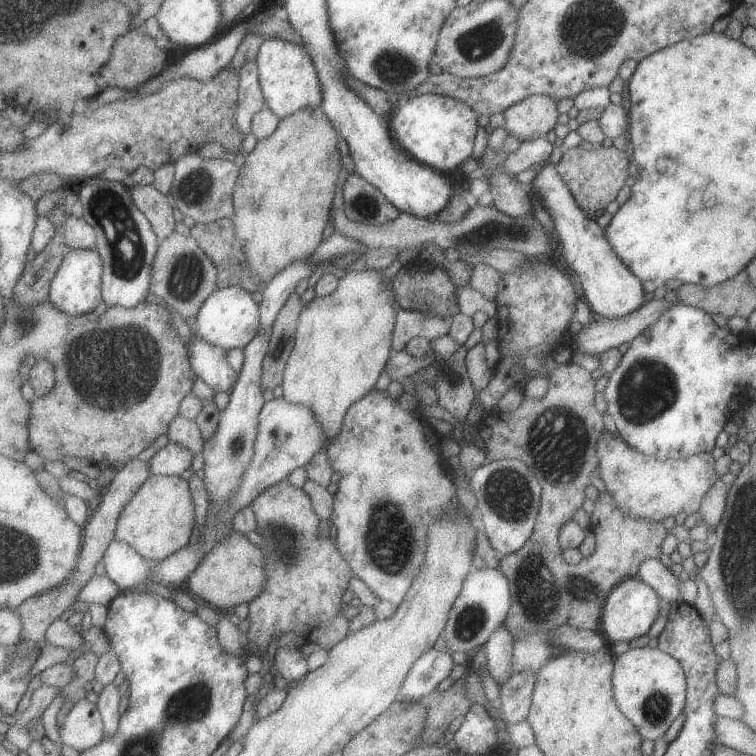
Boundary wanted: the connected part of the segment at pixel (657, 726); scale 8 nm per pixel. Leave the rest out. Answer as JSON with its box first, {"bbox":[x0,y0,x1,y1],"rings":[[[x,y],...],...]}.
{"bbox":[613,645,687,742],"rings":[[[648,645],[613,657],[613,690],[618,709],[634,724],[643,740],[655,742],[666,734],[684,709],[687,698],[684,670],[670,654]]]}

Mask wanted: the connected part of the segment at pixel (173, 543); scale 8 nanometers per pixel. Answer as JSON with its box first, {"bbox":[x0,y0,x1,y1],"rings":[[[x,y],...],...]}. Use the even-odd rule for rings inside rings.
{"bbox":[116,475,196,561],"rings":[[[152,475],[122,512],[116,540],[134,546],[146,560],[162,561],[189,546],[196,527],[196,502],[190,482],[178,475]]]}

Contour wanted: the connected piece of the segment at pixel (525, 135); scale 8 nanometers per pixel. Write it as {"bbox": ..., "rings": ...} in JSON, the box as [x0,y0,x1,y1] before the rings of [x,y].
{"bbox":[504,95,559,142],"rings":[[[533,95],[504,110],[504,128],[520,142],[537,140],[555,129],[559,114],[550,96]]]}

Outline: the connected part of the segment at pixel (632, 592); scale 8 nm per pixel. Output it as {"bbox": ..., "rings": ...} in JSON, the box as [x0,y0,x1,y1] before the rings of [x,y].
{"bbox":[600,577,660,645],"rings":[[[637,577],[625,579],[620,585],[615,585],[608,594],[602,615],[600,626],[602,634],[607,638],[610,645],[618,641],[632,641],[648,633],[652,624],[658,618],[660,612],[660,596]]]}

